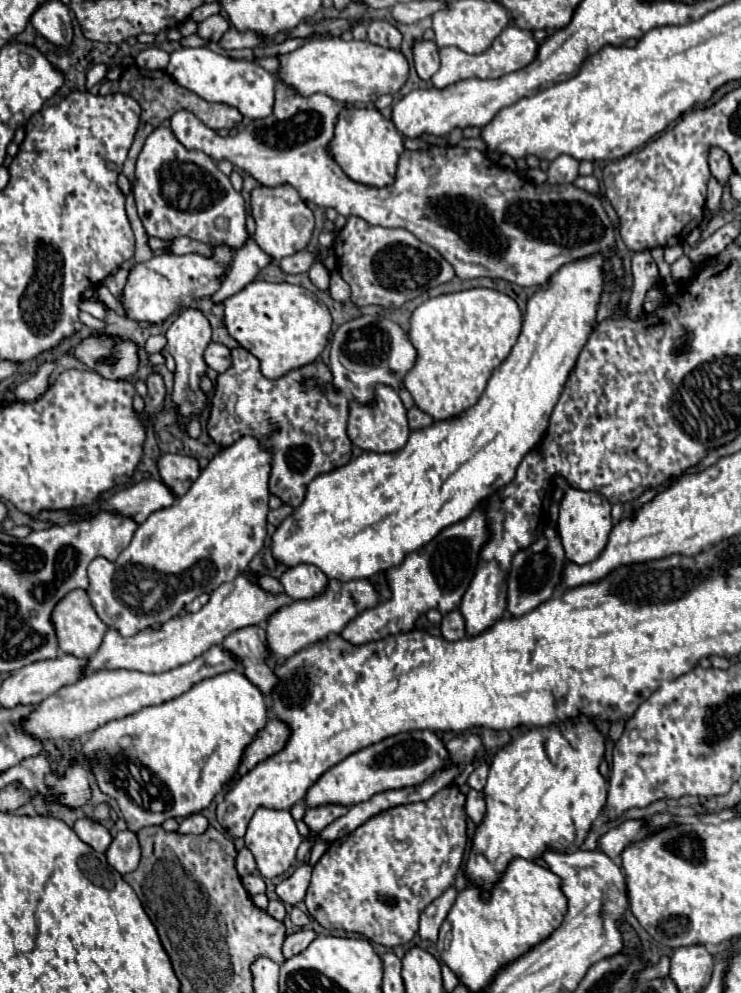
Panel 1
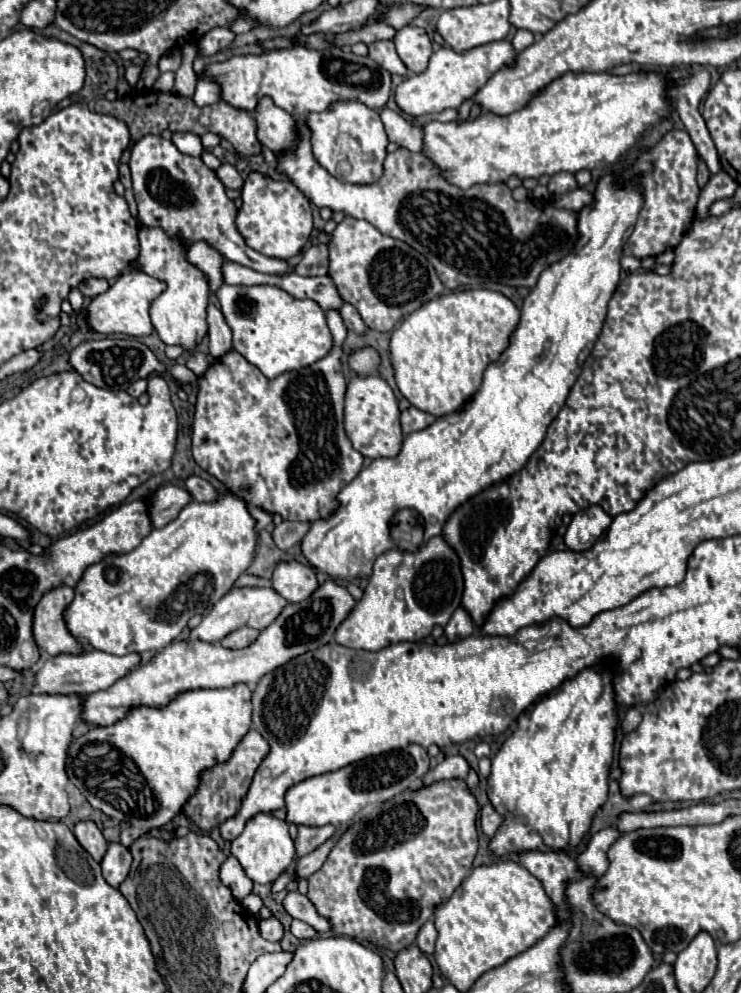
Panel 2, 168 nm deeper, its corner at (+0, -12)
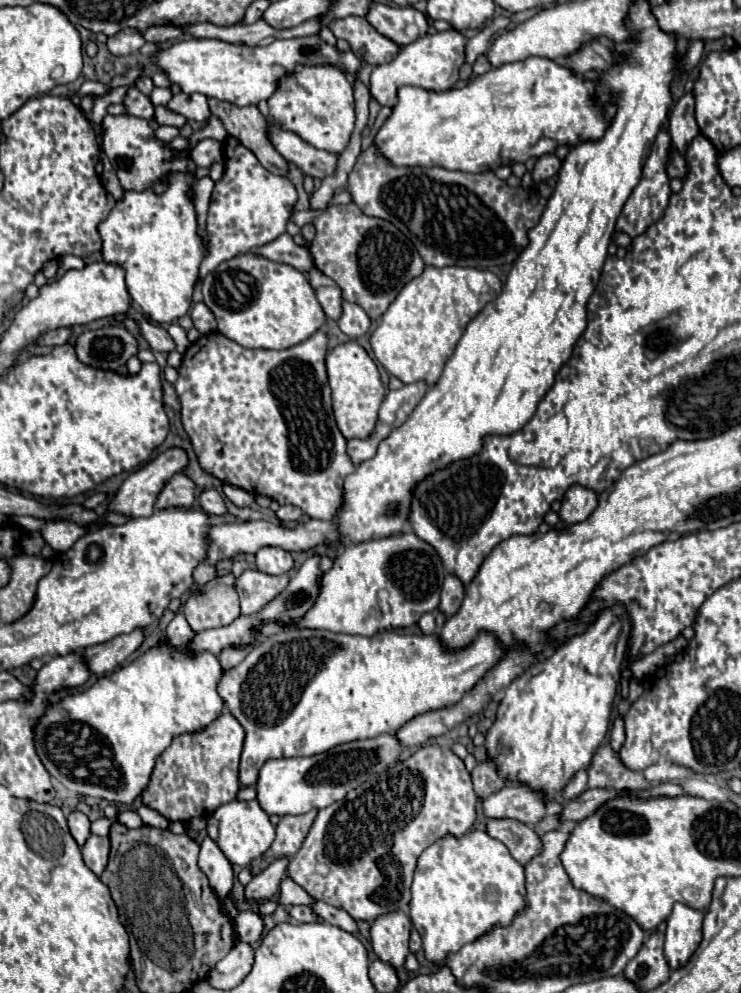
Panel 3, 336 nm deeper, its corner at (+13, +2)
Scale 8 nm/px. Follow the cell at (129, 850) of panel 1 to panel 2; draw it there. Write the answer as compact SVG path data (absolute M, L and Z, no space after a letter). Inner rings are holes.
M112 842L112 844L108 846L106 856L104 856L102 862L100 862L100 864L102 864L102 874L104 874L106 882L108 882L110 886L118 888L118 886L124 882L126 874L130 872L130 862L132 862L130 850L128 850L126 846L118 844L118 842Z

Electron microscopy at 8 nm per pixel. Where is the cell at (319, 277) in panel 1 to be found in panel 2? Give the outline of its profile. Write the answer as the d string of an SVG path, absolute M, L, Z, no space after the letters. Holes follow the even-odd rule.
M328 310L326 320L334 336L334 348L328 356L302 370L268 380L242 354L230 350L218 358L198 382L192 426L192 454L196 464L222 480L232 492L242 494L256 508L280 514L284 520L314 522L318 518L328 518L338 508L336 494L362 470L364 456L352 448L342 424L346 380L340 364L340 344L348 330L338 310Z

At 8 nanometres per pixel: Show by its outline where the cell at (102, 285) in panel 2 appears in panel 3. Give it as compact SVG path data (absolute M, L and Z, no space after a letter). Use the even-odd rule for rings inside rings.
M61 256L59 258L59 268L65 272L65 270L79 270L79 268L83 268L85 266L85 262L79 258L79 256Z

